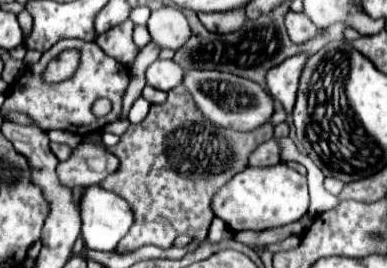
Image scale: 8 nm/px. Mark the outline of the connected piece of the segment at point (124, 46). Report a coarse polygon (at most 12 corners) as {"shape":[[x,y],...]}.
{"shape":[[127,20],[95,42],[115,60],[131,66],[137,56],[133,22]]}

